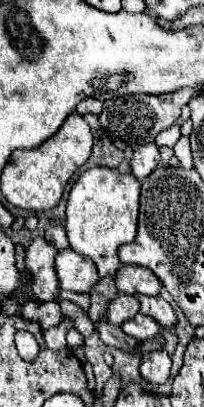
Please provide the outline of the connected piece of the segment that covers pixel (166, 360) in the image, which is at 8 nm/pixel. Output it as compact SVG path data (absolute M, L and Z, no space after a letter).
M153 350L141 356L141 376L153 384L163 384L169 378L171 370L171 358L163 350Z

